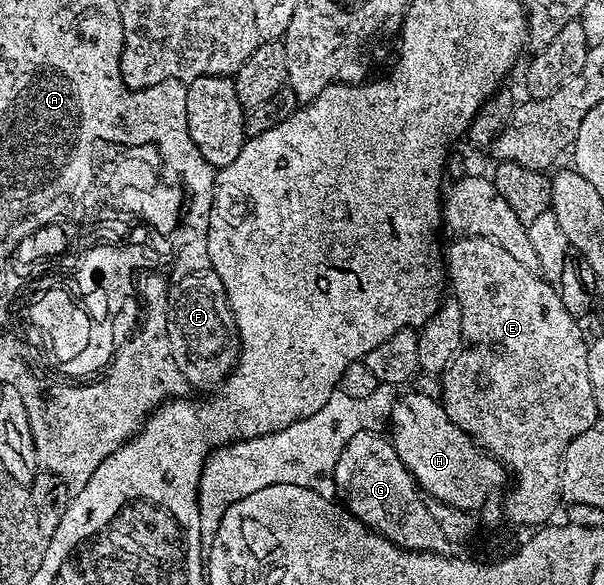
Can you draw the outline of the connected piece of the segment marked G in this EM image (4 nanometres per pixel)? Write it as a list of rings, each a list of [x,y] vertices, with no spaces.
[[[360,430],[339,456],[333,484],[338,491],[341,489],[349,513],[369,529],[382,534],[393,545],[402,550],[426,552],[445,552],[450,549],[451,543],[443,536],[443,528],[439,528],[430,503],[423,497],[413,481],[413,475],[384,433]]]

